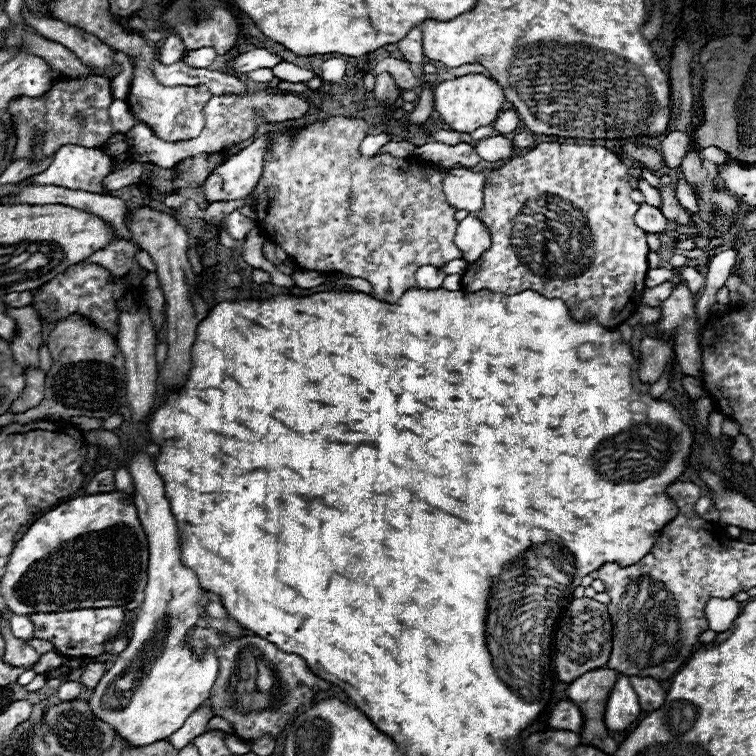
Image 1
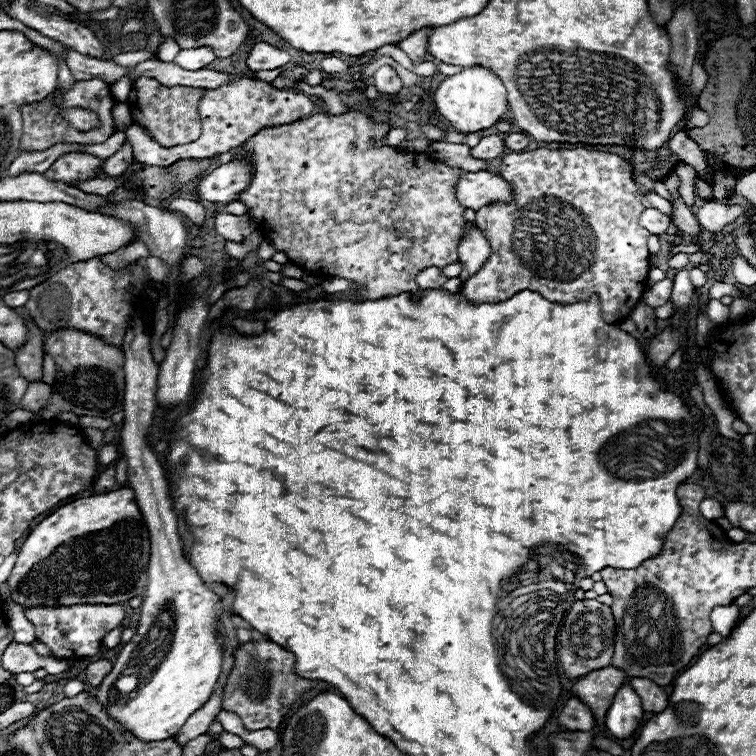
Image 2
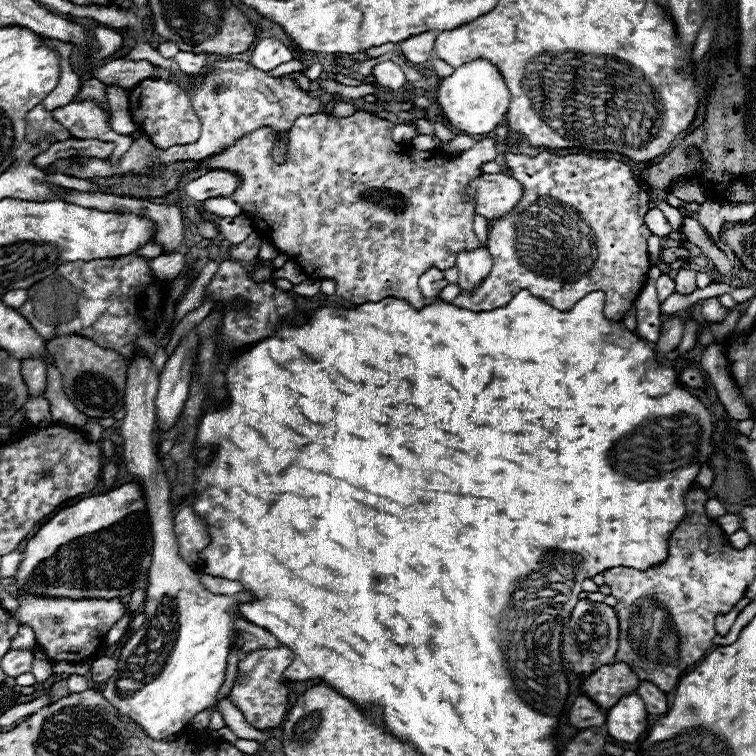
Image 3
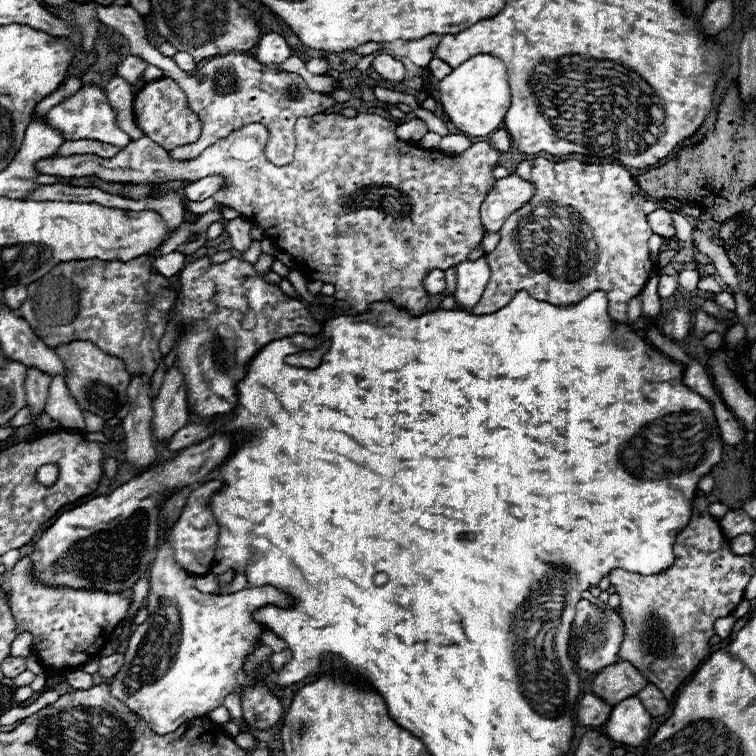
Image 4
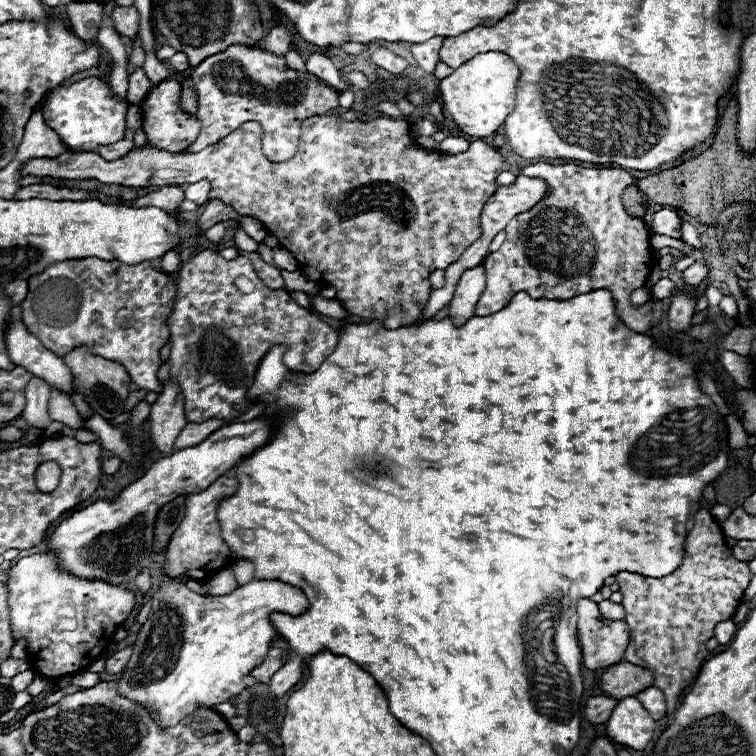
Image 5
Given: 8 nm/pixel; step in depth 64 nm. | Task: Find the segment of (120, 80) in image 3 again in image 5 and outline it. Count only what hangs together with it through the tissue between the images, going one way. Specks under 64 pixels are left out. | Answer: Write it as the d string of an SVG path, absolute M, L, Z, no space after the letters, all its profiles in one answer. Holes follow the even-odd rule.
M137 37L133 42L133 50L128 56L128 74L132 74L136 68L142 68L144 64L144 51L141 40Z

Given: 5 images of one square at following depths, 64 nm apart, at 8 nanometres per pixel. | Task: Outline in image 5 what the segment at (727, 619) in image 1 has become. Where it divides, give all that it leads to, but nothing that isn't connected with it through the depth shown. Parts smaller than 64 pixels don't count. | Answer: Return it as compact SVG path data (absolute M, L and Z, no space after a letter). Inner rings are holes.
M724 620L716 624L716 638L720 644L728 644L734 638L736 632L736 624L732 620Z

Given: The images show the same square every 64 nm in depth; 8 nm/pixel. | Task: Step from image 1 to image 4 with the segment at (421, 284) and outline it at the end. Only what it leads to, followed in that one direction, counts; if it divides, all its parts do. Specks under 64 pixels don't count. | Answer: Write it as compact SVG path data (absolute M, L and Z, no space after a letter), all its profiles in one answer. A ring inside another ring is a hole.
M430 270L422 282L424 290L428 296L436 296L442 294L446 290L446 280L444 280L444 272L442 270Z

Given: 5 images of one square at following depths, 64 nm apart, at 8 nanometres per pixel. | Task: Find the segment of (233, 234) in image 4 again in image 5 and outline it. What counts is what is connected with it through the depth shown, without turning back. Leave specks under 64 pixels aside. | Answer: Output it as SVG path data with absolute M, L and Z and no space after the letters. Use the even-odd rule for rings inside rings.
M242 226L236 228L234 242L236 242L236 250L240 250L240 252L244 252L244 254L246 254L246 252L252 252L252 250L258 250L258 242L254 242L254 240L244 232Z

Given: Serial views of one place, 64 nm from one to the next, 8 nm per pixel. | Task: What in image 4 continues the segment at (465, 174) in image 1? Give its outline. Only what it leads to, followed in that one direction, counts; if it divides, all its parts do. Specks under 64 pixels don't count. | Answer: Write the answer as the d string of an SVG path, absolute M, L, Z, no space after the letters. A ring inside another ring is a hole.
M510 174L506 178L496 178L494 186L486 194L482 206L480 206L480 218L486 230L498 232L498 228L504 224L504 220L516 212L528 198L532 198L534 186L530 182L524 182L520 176Z

